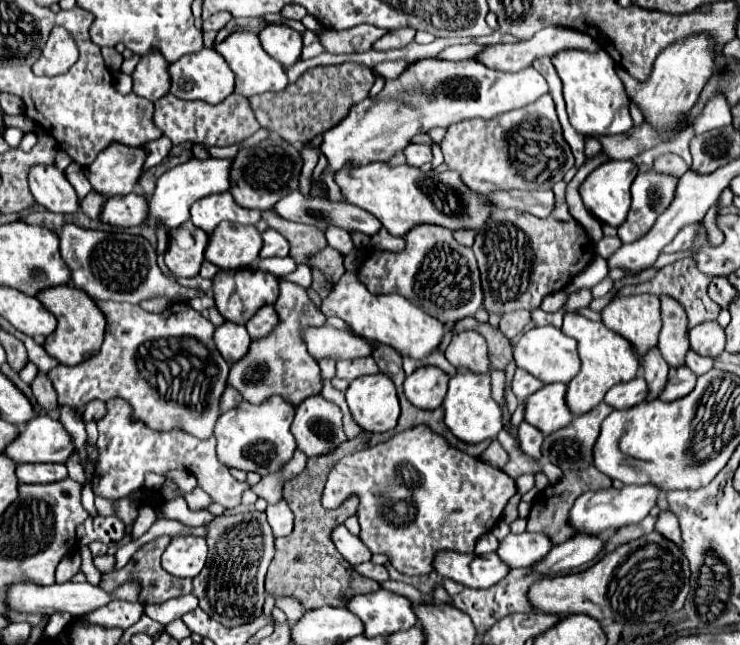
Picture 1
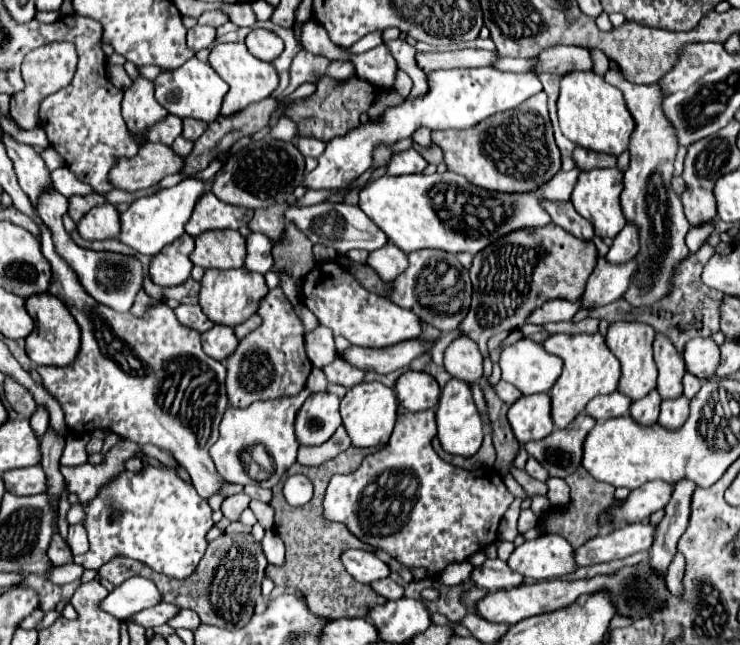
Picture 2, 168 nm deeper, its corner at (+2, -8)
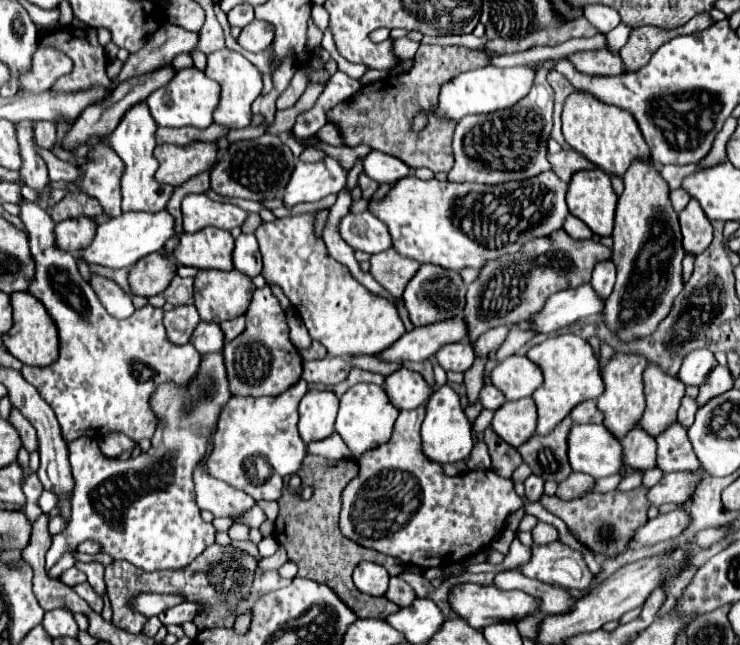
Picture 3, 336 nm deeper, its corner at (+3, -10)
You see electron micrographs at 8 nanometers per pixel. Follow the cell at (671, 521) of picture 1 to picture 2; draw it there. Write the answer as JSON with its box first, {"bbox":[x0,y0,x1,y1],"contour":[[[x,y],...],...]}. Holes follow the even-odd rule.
{"bbox":[665,553,685,597],"contour":[[[677,553],[675,559],[671,561],[669,571],[667,571],[667,577],[665,577],[667,589],[675,597],[681,597],[683,595],[683,571],[685,571],[685,559],[683,559],[681,553]]]}

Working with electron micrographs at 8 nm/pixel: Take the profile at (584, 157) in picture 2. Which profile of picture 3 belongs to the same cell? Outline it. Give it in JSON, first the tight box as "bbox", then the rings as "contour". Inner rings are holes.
{"bbox":[548,149,594,181],"contour":[[[574,149],[568,151],[560,151],[556,155],[548,155],[552,169],[558,173],[558,177],[562,177],[562,181],[570,181],[574,173],[584,171],[584,169],[594,169],[594,163],[590,163],[584,155],[580,155]]]}

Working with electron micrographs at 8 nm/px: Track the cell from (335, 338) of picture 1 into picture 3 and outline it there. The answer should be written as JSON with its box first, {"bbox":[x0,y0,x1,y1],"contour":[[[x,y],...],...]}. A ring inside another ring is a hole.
{"bbox":[376,317,466,363],"contour":[[[458,317],[454,321],[438,321],[426,327],[414,327],[394,347],[378,353],[376,357],[386,363],[406,363],[406,361],[426,361],[432,359],[444,345],[458,343],[466,339],[464,319]]]}

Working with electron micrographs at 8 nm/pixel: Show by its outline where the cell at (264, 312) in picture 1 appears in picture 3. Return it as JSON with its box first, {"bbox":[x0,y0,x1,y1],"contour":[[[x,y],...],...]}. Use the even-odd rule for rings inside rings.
{"bbox":[220,317,244,341],"contour":[[[236,317],[232,321],[224,321],[224,323],[220,323],[220,327],[224,331],[226,341],[232,341],[232,339],[236,339],[244,331],[244,317]]]}

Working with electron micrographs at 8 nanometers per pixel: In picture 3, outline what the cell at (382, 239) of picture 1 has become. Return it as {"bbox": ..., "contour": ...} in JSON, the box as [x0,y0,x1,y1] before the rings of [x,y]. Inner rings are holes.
{"bbox":[370,249,420,297],"contour":[[[386,249],[370,257],[370,275],[386,289],[392,297],[402,297],[406,283],[414,277],[420,263],[398,255],[394,249]]]}

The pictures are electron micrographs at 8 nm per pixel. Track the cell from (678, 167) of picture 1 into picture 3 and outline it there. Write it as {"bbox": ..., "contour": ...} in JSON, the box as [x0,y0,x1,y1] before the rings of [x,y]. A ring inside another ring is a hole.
{"bbox":[670,189,690,213],"contour":[[[674,189],[672,193],[670,193],[670,201],[672,201],[672,205],[674,205],[674,209],[680,213],[684,207],[686,207],[686,203],[690,201],[690,193],[686,191],[686,189]]]}

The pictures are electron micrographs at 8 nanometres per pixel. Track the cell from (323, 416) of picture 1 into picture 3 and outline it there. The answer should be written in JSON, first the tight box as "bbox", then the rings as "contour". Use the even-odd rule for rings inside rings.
{"bbox":[298,391,338,443],"contour":[[[308,391],[300,401],[298,431],[304,443],[322,441],[334,433],[338,397],[332,391]]]}

